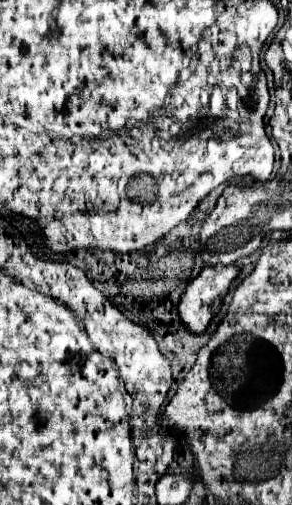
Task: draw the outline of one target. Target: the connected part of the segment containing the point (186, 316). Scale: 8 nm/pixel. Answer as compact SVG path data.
M205 266L201 274L187 286L181 302L179 316L191 332L205 332L213 316L223 304L231 282L239 276L239 266Z

